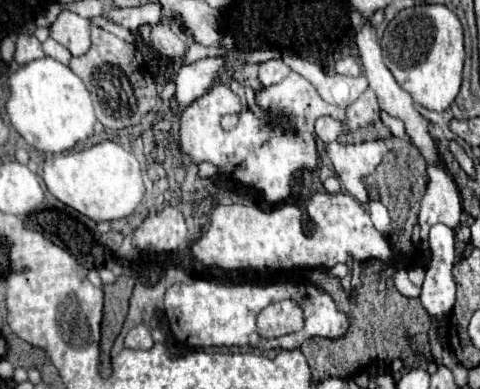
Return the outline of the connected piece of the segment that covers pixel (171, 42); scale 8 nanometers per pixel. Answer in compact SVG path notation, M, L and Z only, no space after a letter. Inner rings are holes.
M160 22L150 32L152 46L168 60L180 60L186 54L186 40L172 28L172 24Z

